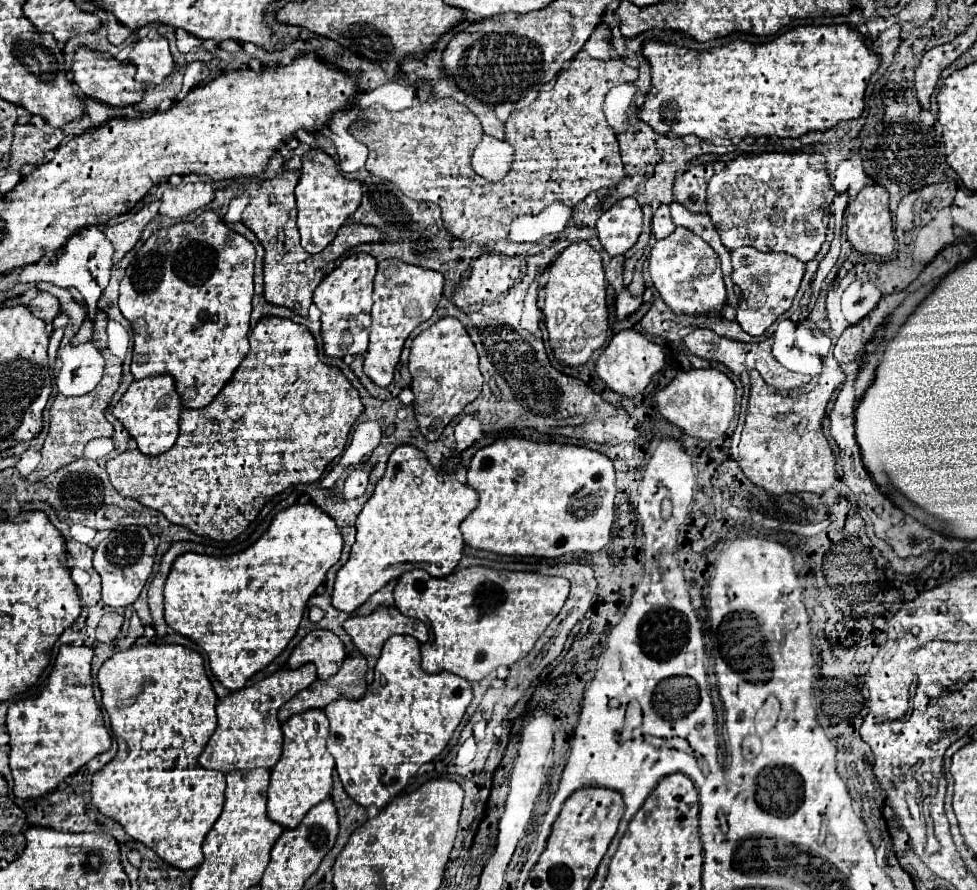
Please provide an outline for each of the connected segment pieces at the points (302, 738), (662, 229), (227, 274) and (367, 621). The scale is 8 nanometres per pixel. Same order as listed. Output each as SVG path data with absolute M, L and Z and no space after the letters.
M311 709L301 715L289 717L283 725L283 755L279 763L271 769L271 785L267 791L267 817L281 827L297 827L305 813L329 799L331 793L331 775L335 769L333 757L325 749L329 721L323 711Z
M661 205L655 213L653 213L653 219L651 219L651 227L653 227L653 233L657 239L663 239L667 235L671 235L675 231L675 223L669 215L669 205Z
M205 211L193 223L191 221L177 223L173 227L161 229L159 233L153 233L143 243L143 247L139 249L133 263L127 267L127 273L119 285L119 309L121 309L123 317L129 319L131 329L133 329L133 343L135 343L133 345L133 363L131 363L133 377L143 379L143 377L155 377L155 375L171 375L177 381L177 393L179 393L181 405L185 409L207 407L215 399L215 395L229 383L235 369L241 365L241 361L245 359L245 355L249 351L247 333L249 333L249 315L251 315L251 299L253 299L253 261L255 261L255 247L243 235L225 227L225 223L213 211Z
M381 607L367 617L349 617L343 627L351 635L353 645L359 649L361 655L365 655L369 663L367 683L373 681L373 669L379 659L381 647L391 635L411 635L419 643L425 643L429 637L423 621L409 619L401 615L395 607Z

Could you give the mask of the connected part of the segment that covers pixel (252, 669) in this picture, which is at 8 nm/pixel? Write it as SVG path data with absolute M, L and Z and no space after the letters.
M293 505L275 515L269 529L249 549L231 557L185 553L175 559L165 581L165 621L183 637L197 643L209 657L215 677L227 689L245 687L247 679L265 669L295 637L309 597L339 561L343 537L333 519L315 505Z

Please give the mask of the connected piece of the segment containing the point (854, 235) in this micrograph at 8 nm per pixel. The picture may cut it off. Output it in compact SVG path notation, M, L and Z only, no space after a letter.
M867 185L863 187L857 197L847 205L847 239L851 241L853 249L859 253L873 253L887 257L893 253L893 225L891 225L891 213L889 213L889 193L881 185Z

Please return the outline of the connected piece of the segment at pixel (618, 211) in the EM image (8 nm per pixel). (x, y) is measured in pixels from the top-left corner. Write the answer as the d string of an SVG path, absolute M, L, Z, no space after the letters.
M633 197L617 201L597 221L597 237L609 255L623 255L641 235L643 213Z

